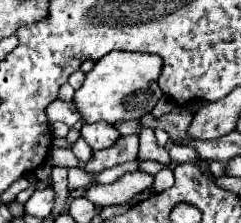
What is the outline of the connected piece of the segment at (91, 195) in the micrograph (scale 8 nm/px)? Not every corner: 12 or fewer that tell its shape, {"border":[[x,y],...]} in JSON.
{"border":[[125,173],[115,183],[91,185],[85,199],[99,207],[127,205],[149,189],[153,175]]}

